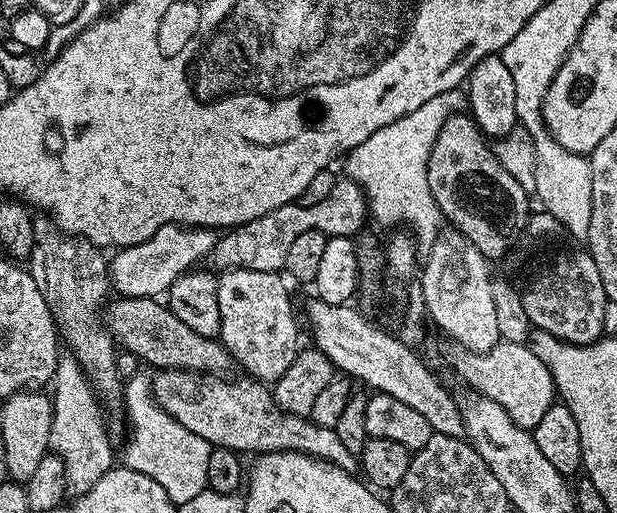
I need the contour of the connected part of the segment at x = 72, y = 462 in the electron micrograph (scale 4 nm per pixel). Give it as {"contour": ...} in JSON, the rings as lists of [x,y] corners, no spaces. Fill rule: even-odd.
{"contour":[[[70,354],[60,355],[53,377],[53,426],[49,434],[50,451],[65,462],[65,478],[72,493],[87,492],[112,468],[111,440],[107,437],[107,424],[103,421],[104,405],[91,386],[83,367]]]}

